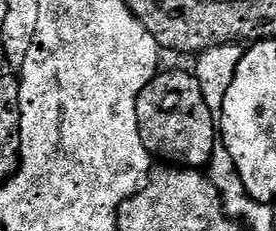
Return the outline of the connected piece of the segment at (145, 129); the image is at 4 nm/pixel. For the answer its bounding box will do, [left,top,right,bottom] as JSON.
[136,70,218,169]

